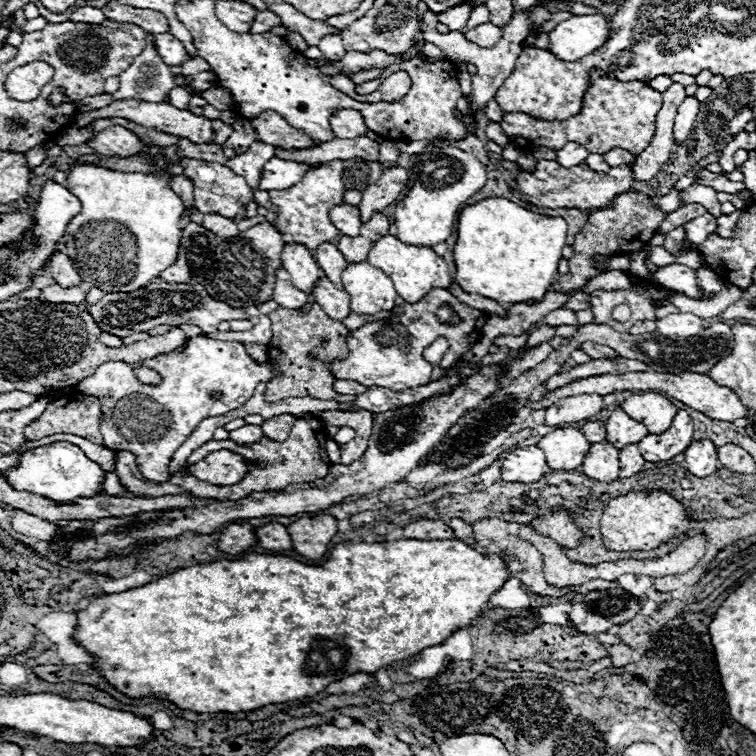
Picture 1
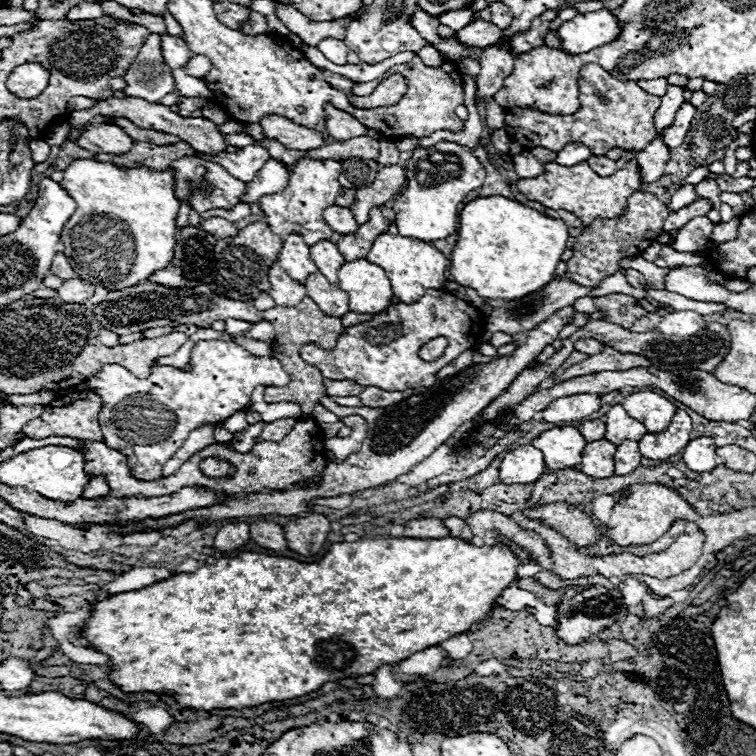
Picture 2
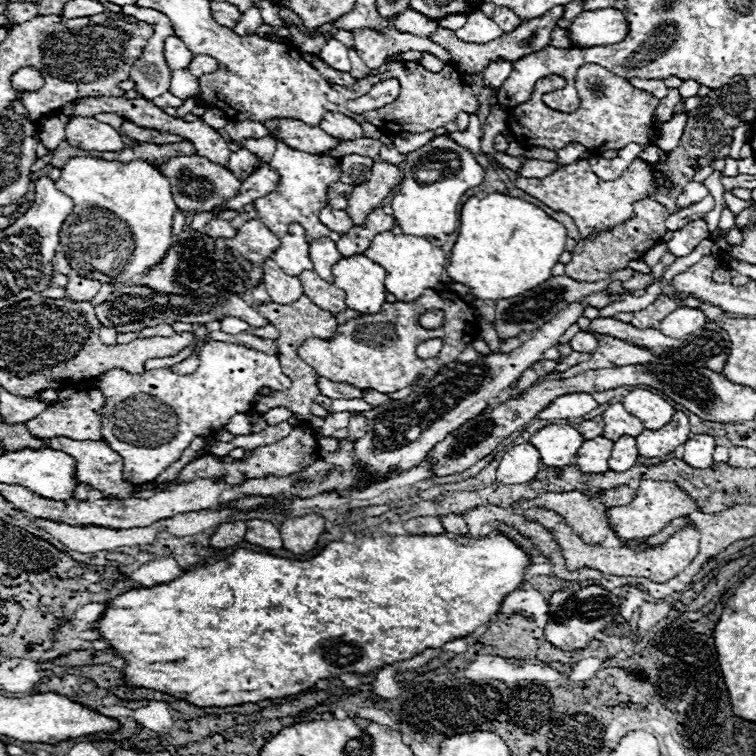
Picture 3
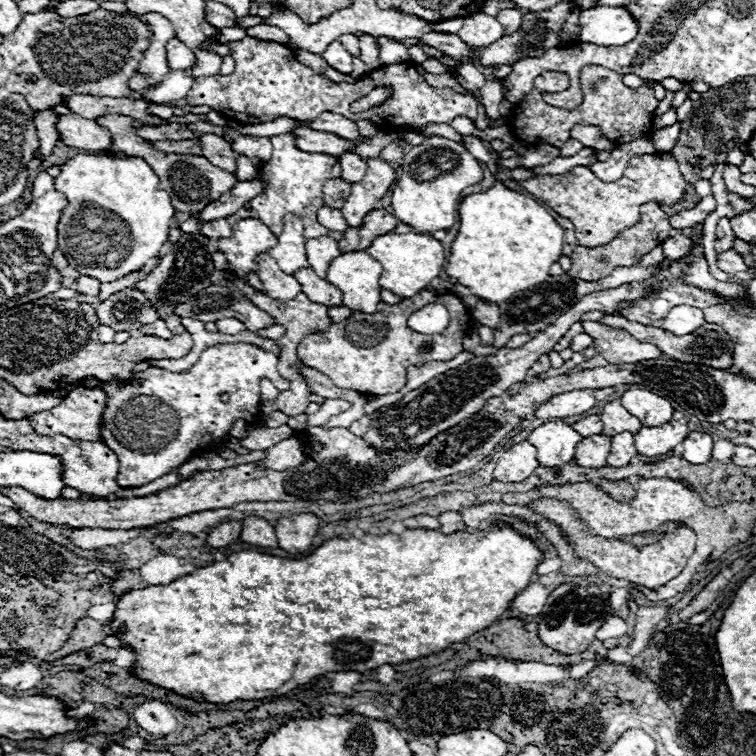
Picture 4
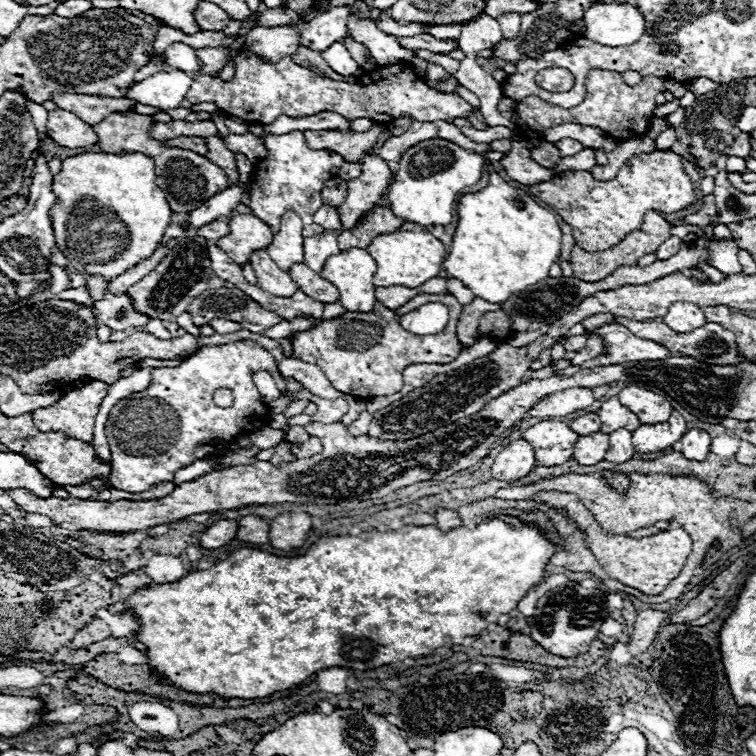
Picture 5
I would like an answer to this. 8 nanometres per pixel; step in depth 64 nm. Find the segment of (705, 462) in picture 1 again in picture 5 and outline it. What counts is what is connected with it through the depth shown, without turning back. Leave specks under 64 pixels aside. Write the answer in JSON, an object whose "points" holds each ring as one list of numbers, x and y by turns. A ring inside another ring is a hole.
{"points":[[690,428,682,438,682,454,688,460,704,460,710,452,710,434,698,428]]}

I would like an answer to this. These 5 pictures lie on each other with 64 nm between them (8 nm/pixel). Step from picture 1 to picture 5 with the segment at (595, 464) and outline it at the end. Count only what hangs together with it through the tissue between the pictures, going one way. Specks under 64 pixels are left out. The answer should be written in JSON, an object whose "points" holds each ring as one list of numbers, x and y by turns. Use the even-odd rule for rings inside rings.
{"points":[[592,432,588,436,580,436,574,448,574,460,584,466,592,466,604,460,604,452,608,450,608,434]]}

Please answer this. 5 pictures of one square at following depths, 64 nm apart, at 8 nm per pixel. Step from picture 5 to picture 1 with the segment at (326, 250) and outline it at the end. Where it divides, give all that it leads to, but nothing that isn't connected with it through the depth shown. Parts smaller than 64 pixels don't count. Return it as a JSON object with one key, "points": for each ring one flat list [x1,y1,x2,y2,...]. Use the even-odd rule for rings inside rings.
{"points":[[329,242,321,244,317,249,312,251,312,256,324,271,326,278,336,286,336,288,342,288,342,270,346,268,346,260,344,256,340,254,340,250]]}

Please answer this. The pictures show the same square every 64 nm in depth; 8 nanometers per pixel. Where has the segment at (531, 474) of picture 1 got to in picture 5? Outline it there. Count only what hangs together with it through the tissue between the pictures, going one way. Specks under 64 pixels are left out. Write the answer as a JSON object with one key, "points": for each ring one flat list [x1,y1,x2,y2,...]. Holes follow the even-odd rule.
{"points":[[526,440,510,442,492,464,492,476,498,480,518,480,536,466,534,448]]}

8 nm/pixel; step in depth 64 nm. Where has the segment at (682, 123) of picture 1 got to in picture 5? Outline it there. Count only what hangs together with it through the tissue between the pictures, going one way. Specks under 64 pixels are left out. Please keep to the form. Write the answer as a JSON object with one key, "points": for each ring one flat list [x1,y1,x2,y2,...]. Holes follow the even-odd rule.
{"points":[[668,128,668,130,664,130,656,140,656,148,660,148,660,150,670,150,672,148,672,144,676,142,676,134,674,134,674,128]]}

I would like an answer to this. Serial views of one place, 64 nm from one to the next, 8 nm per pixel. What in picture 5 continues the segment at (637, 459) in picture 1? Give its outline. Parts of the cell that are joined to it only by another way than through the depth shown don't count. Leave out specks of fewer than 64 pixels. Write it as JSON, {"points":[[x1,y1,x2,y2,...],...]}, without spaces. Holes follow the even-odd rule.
{"points":[[618,428,616,432,610,434,610,446,606,452,608,462,626,462,634,456,634,446,632,446,632,434,626,428]]}

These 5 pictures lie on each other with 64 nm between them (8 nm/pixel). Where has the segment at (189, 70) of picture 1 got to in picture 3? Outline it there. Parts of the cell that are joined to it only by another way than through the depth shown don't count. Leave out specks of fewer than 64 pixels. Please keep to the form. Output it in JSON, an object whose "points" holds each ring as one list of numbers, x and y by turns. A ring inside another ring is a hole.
{"points":[[196,54,194,60,192,60,192,64,188,66,188,70,190,70,196,78,200,78,200,76,204,76,204,74,216,72,216,70,218,70,218,62,212,60,212,58,206,56,206,54]]}

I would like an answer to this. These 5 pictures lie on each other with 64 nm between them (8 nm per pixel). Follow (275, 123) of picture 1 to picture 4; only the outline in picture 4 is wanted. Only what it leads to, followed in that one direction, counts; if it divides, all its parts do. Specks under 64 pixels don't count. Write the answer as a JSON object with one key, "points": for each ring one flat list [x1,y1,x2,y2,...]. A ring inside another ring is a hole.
{"points":[[296,128,292,132,298,140,296,144,304,148,304,152,324,152,324,154,336,154,342,156,344,152,352,152,354,146,366,142,366,136,358,136,356,140,344,140,340,136,332,136,330,132,312,132,312,128]]}

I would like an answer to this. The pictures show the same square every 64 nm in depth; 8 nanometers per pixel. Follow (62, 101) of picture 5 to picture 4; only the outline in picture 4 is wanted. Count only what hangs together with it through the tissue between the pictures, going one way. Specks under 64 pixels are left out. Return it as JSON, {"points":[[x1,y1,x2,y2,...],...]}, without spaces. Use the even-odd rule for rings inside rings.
{"points":[[76,94,68,96,62,102,70,112,76,112,84,116,86,120,96,120,98,116,106,114,124,114,124,116,134,116,134,120,144,120,144,124,164,124,166,120,158,116,150,116,146,112,144,100,134,100,134,98,110,98,110,96,90,96,90,94]]}

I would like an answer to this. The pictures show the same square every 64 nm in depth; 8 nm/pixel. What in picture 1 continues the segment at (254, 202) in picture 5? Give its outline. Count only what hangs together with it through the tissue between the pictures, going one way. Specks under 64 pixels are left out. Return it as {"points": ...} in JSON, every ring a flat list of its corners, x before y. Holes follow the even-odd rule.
{"points":[[340,160,324,162,320,166,314,166,306,170,300,182,290,186,288,190,272,190,269,192,270,202,278,206,276,210,276,230,282,234,286,242,300,240,300,244,306,244,308,250,318,248,322,242,332,242,340,232,334,228,334,224,328,218,328,210,342,204,344,196,344,184,342,184,342,172,344,166]]}

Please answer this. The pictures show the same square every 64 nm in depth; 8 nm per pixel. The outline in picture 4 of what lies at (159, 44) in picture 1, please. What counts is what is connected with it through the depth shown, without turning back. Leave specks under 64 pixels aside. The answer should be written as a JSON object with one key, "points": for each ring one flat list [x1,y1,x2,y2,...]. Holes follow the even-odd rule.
{"points":[[172,38,166,46,166,58,168,58,168,66,170,70,190,70,196,64,196,56,194,52,180,42,178,38]]}

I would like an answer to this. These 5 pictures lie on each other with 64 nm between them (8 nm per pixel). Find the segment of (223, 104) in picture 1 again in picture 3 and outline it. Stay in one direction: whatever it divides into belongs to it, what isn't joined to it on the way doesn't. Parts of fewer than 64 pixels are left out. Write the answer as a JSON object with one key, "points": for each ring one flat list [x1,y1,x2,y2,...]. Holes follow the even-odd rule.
{"points":[[187,69,173,71,168,92,172,92,174,96,186,100,186,98,190,98,198,92,198,80]]}

